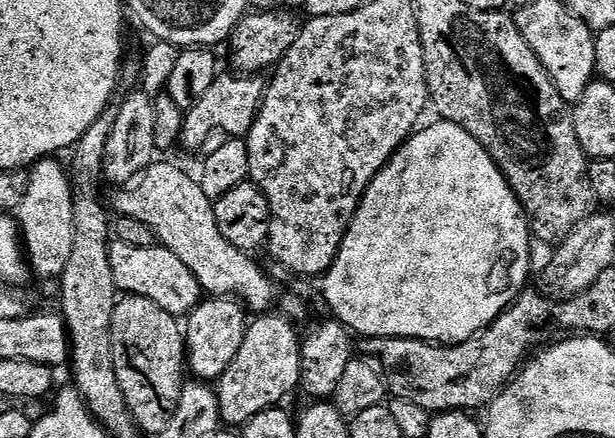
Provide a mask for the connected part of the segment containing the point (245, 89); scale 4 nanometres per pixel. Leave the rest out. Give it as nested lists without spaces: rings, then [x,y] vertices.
[[[219,73],[217,78],[211,84],[206,92],[194,99],[193,105],[185,111],[181,124],[182,132],[180,134],[181,142],[190,150],[196,150],[202,147],[208,140],[210,134],[222,130],[232,138],[242,138],[250,133],[251,126],[258,115],[258,109],[262,107],[262,97],[266,94],[267,83],[261,82],[263,79],[258,76],[239,76],[237,73],[230,74]]]

